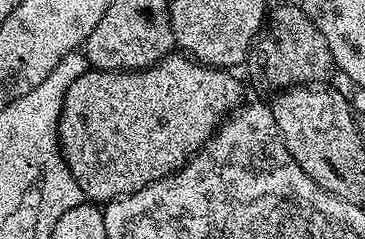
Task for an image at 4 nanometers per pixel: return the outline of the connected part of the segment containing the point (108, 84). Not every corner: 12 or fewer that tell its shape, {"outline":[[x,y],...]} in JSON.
{"outline":[[173,52],[89,69],[60,153],[107,204],[181,170],[241,105],[235,73]]}

